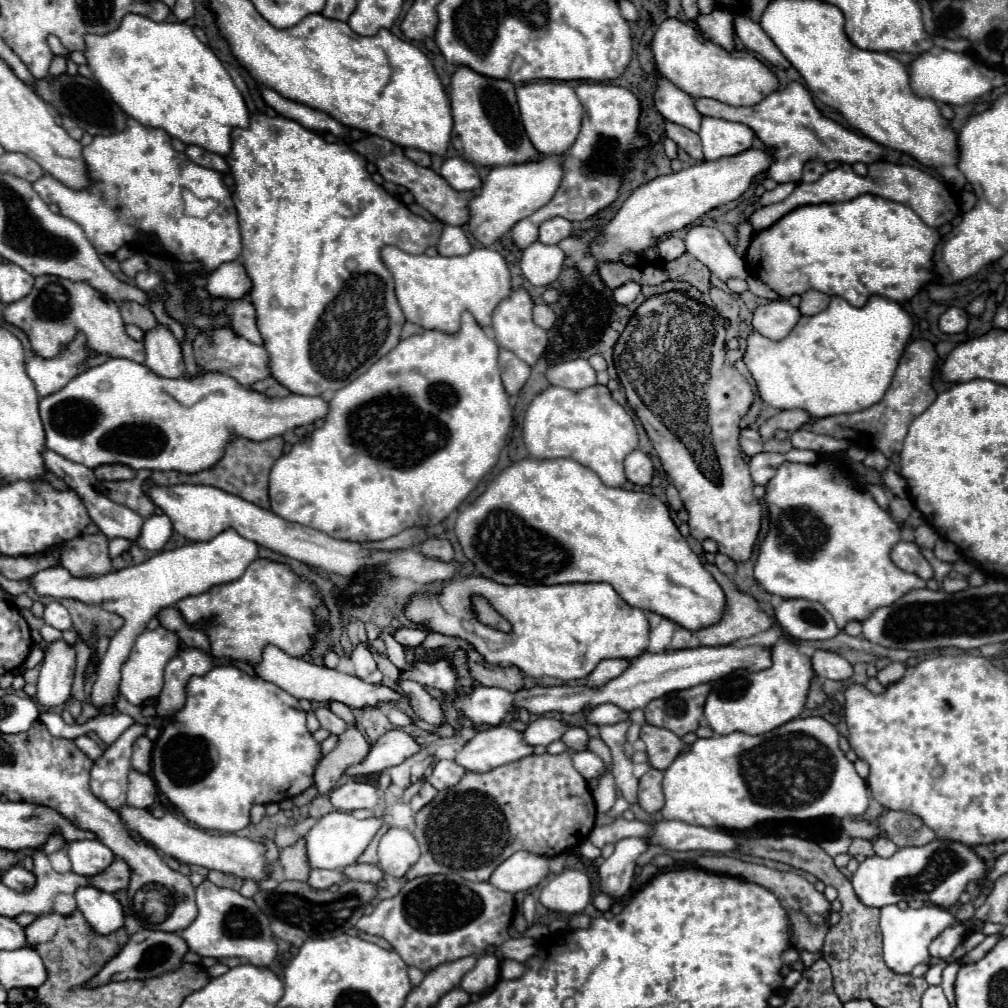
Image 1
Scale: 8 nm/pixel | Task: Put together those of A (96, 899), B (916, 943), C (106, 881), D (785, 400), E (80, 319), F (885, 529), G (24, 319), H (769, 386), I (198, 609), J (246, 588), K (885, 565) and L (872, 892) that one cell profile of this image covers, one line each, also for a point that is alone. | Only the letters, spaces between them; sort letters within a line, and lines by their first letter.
A
B
C
D H
E G
F K
I J
L

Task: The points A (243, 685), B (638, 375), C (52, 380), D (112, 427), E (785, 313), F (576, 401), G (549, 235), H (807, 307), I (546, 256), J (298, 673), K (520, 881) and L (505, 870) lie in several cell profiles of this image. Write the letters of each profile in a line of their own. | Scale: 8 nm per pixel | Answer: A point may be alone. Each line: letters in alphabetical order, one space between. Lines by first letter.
A
B
C
D
E
F
G
H
I
J
K L

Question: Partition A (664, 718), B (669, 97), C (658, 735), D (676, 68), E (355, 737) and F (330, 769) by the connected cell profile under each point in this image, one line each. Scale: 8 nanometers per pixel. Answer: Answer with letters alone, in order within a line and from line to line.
A
B
C
D
E F

